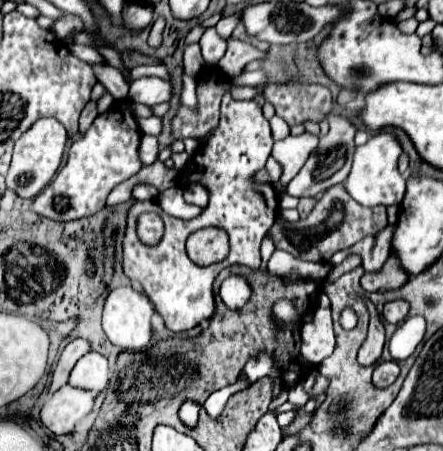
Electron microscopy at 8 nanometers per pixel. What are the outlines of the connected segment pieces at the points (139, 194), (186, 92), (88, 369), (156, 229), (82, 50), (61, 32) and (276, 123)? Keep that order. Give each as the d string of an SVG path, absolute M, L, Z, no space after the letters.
M137 185L132 193L132 198L138 201L151 200L158 196L159 192L151 185Z
M182 73L182 93L180 93L180 101L188 107L196 107L196 79Z
M86 353L70 375L70 385L90 391L102 391L108 385L108 359L100 353Z
M142 215L138 219L138 237L142 239L142 243L154 245L158 243L158 239L162 237L162 219L158 215Z
M74 43L74 45L68 45L68 49L70 49L70 53L72 53L74 57L78 57L78 59L90 63L90 65L94 65L94 63L102 63L102 61L104 61L102 55L100 55L96 49L88 47L88 45L76 45L76 43Z
M64 13L64 15L60 15L58 19L54 19L54 25L52 25L52 31L60 37L60 39L64 39L68 33L72 33L72 31L78 31L78 33L88 33L86 31L86 27L84 27L84 21L78 17L78 15L70 15L70 13Z
M274 115L274 117L270 119L270 127L272 127L272 137L274 137L274 139L284 139L284 137L290 135L288 123L286 123L282 117L278 117L278 115Z

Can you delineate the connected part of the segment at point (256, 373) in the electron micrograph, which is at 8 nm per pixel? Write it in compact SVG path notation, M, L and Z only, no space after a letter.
M258 355L258 357L252 357L246 367L244 367L244 373L248 377L248 383L254 383L258 381L260 377L264 375L278 375L278 371L274 369L274 363L268 355Z

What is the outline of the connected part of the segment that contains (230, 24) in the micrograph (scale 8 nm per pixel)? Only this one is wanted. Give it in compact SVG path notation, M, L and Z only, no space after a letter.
M230 15L230 17L224 17L224 19L218 21L216 31L218 31L218 35L222 39L230 39L230 35L232 35L232 31L234 31L236 25L238 25L238 15Z

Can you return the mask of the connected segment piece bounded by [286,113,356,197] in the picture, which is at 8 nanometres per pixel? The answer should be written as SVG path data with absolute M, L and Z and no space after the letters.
M330 113L326 119L330 123L330 131L320 137L318 149L308 157L308 161L304 163L300 173L288 183L288 187L286 187L288 195L314 197L320 191L326 191L328 187L346 181L346 177L350 173L350 167L352 167L352 157L354 157L354 133L356 133L356 127L344 115Z

